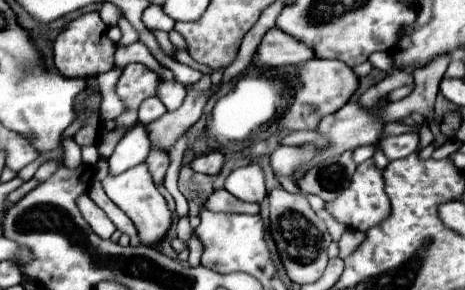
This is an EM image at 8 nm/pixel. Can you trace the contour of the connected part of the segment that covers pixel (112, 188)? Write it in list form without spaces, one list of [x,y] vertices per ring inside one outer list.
[[[104,158],[98,160],[96,168],[97,173],[94,180],[102,183],[106,195],[134,221],[134,225],[138,229],[138,235],[140,235],[140,241],[144,245],[160,243],[164,239],[166,231],[170,229],[172,213],[168,211],[164,197],[158,193],[156,185],[154,185],[154,179],[152,179],[152,175],[148,171],[148,165],[140,163],[140,165],[136,165],[136,167],[128,169],[128,171],[124,171],[124,173],[120,173],[120,175],[116,175],[116,177],[110,177],[107,160]]]

